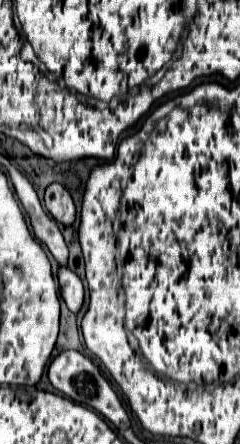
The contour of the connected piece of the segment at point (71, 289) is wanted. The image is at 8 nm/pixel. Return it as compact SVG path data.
M60 268L58 272L58 280L60 280L60 294L66 302L66 306L70 308L70 312L78 314L82 304L84 304L84 286L82 280L70 270L70 268Z

